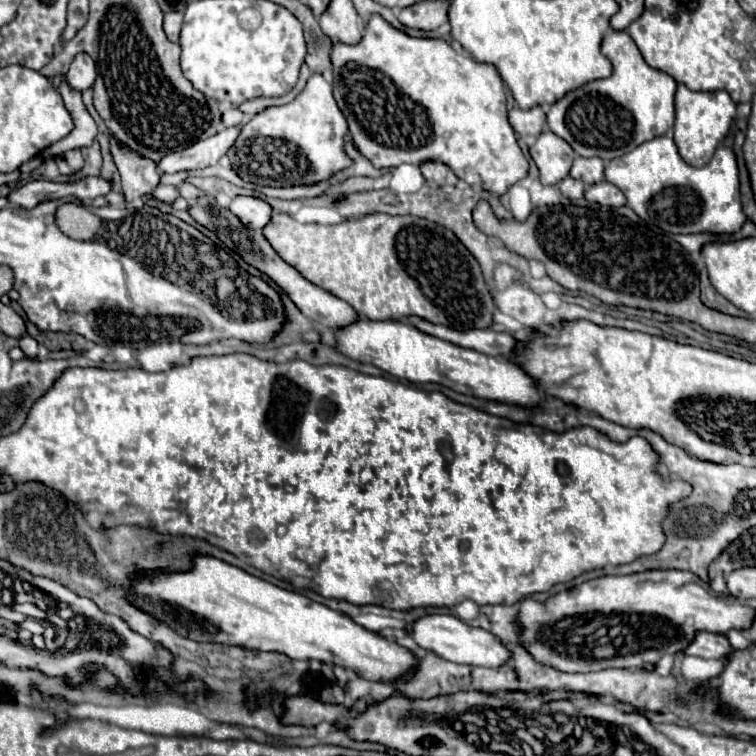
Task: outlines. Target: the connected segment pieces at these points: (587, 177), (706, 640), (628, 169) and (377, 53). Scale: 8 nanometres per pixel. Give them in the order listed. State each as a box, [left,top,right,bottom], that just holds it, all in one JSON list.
[[571,157,603,185],[683,631,731,659],[605,135,747,233],[331,15,529,195]]

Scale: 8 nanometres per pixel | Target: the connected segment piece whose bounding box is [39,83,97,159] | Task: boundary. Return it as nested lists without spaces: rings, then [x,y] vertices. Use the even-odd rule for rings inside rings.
[[[63,83],[63,85],[61,85],[61,97],[63,97],[65,107],[69,109],[69,113],[71,113],[71,117],[73,117],[73,125],[75,125],[75,127],[73,127],[73,131],[71,131],[65,139],[61,139],[61,141],[57,141],[57,143],[53,143],[53,145],[49,145],[49,149],[43,149],[43,151],[39,153],[39,159],[47,159],[47,157],[61,155],[61,153],[67,151],[67,149],[87,147],[87,145],[93,143],[93,139],[95,139],[95,135],[97,135],[97,125],[95,125],[93,117],[89,115],[89,111],[85,109],[85,105],[83,105],[83,101],[81,101],[81,93],[73,91],[67,83]]]

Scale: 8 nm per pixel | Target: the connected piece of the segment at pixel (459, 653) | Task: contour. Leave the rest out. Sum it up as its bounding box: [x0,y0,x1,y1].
[409,613,511,667]

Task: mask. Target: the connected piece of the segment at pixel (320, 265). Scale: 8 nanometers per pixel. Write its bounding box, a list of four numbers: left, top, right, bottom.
[263,213,495,331]

